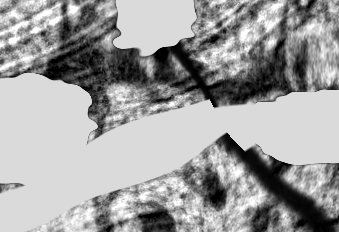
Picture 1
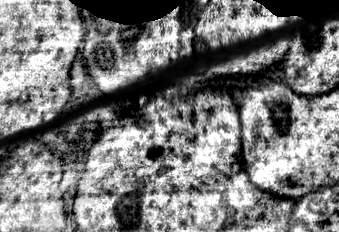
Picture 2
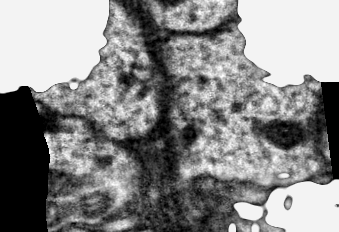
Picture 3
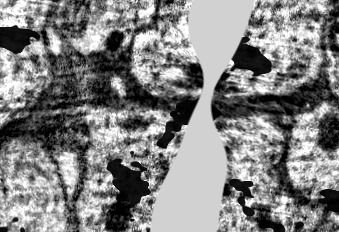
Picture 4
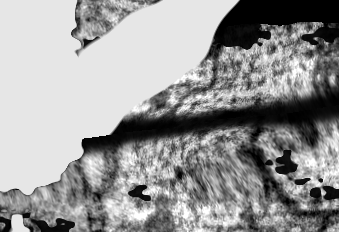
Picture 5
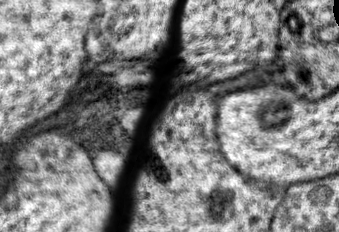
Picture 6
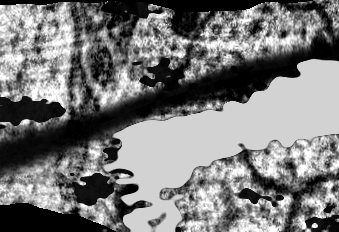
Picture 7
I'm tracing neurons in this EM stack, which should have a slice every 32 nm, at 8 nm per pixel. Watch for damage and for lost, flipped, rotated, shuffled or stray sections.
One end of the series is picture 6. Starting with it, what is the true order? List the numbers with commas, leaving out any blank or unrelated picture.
6, 1, 4, 5, 3, 2, 7

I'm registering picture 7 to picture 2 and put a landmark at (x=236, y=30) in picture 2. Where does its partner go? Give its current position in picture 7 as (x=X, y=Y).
(x=236, y=44)

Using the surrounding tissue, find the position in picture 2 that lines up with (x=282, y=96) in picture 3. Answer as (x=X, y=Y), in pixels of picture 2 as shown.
(x=166, y=212)

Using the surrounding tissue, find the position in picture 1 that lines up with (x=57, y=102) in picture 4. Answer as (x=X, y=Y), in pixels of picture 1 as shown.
(x=72, y=75)

